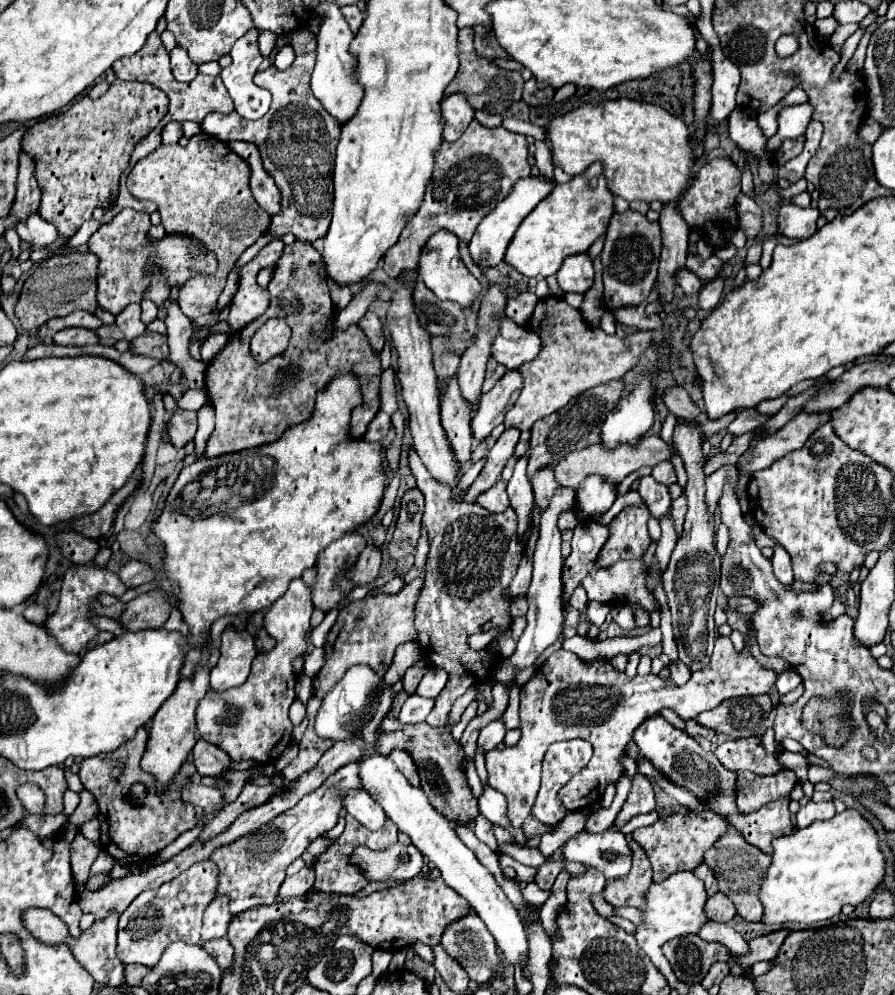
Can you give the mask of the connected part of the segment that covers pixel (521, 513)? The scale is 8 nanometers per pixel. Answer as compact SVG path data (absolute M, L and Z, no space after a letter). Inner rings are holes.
M519 458L513 470L513 478L507 484L509 504L517 514L517 532L519 536L525 536L531 526L531 512L535 506L533 490L527 478L527 458Z

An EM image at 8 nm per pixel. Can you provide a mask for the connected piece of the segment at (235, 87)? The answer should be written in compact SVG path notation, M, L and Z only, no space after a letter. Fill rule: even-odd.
M255 28L253 32L241 36L231 50L231 66L221 70L221 80L235 102L235 110L247 120L259 120L271 104L269 92L255 86L253 82L253 76L259 70L259 64L263 62L257 38L259 32Z

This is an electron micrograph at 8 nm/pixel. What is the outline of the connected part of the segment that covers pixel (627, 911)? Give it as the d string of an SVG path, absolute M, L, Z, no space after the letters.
M617 906L617 908L613 908L613 914L627 918L633 924L637 924L637 920L641 920L641 912L637 912L637 908L631 908L631 906Z

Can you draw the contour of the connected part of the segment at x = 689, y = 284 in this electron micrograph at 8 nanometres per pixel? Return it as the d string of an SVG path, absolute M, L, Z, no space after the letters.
M681 266L681 268L677 270L677 274L675 274L675 284L681 286L685 294L695 294L695 292L699 292L701 286L703 286L701 280L697 278L697 274L693 274L687 266Z

